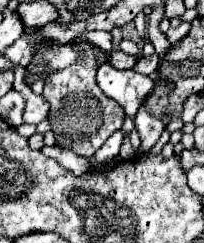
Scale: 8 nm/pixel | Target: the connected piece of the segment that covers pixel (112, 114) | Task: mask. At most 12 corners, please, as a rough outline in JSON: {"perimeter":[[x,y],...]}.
{"perimeter":[[88,58],[48,76],[42,96],[56,146],[92,158],[124,110]]}

